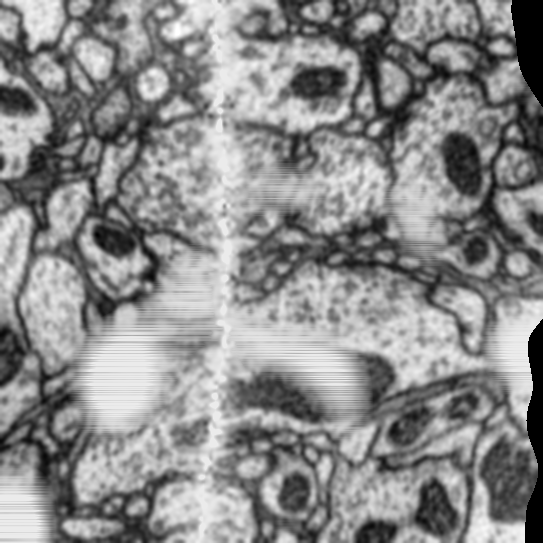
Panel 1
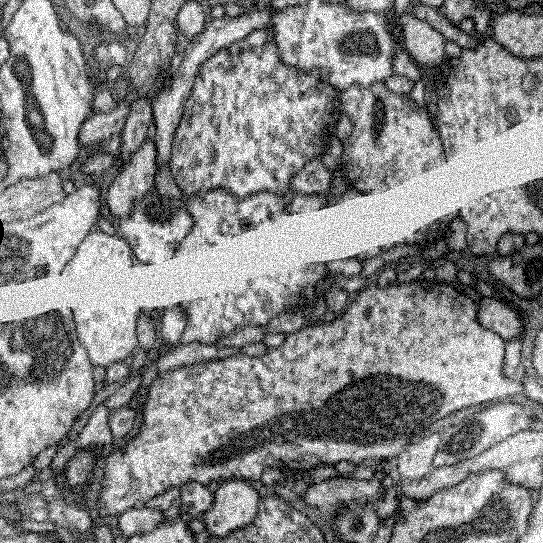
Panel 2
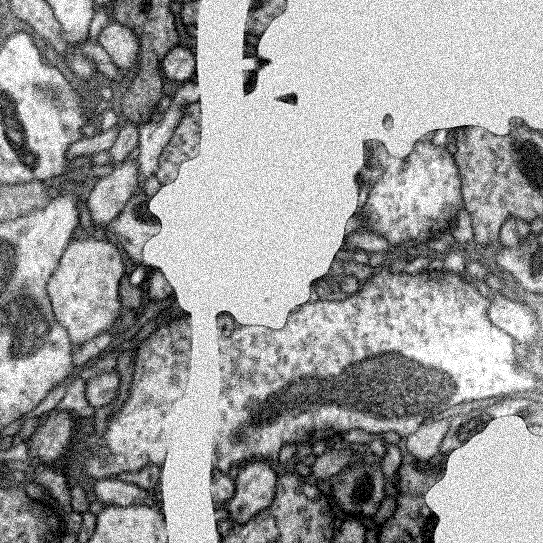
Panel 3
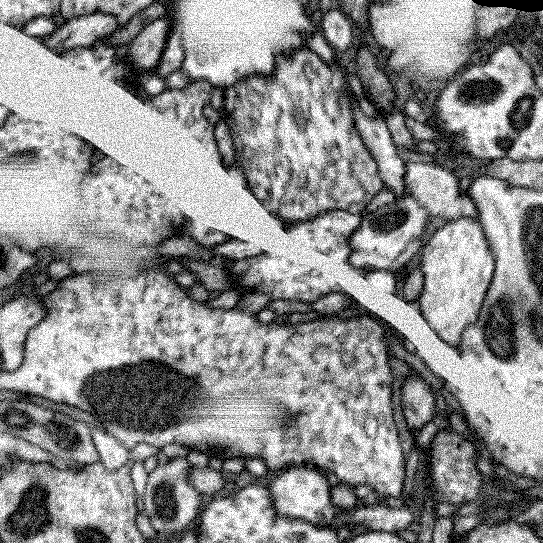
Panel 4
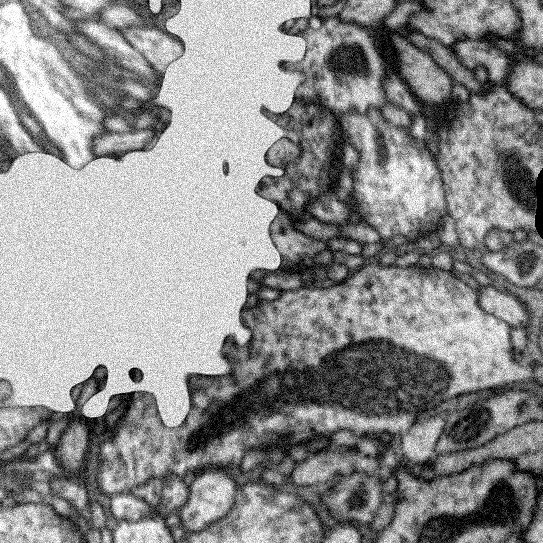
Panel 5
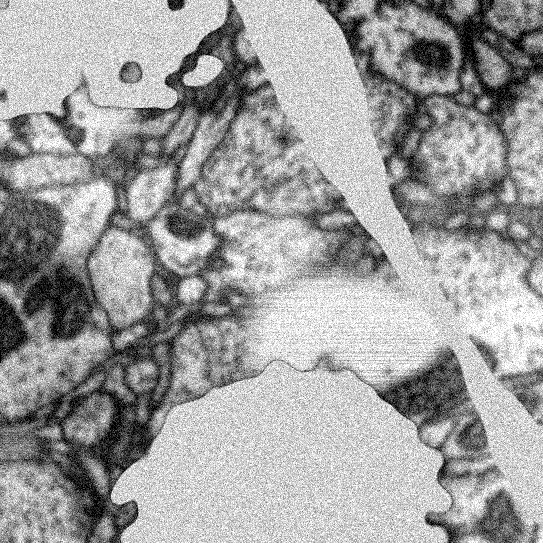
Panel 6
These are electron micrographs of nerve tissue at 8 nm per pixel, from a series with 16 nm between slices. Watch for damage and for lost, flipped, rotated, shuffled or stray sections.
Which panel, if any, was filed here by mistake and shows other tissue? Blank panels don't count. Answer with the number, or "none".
none

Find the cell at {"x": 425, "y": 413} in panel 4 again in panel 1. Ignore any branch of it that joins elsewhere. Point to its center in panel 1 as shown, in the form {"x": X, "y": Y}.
{"x": 67, "y": 420}

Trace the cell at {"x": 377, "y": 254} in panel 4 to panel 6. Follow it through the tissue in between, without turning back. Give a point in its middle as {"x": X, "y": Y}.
{"x": 182, "y": 239}

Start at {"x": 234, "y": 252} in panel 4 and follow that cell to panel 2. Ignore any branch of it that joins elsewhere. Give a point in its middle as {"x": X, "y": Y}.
{"x": 301, "y": 205}

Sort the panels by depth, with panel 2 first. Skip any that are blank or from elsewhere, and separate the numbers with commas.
2, 5, 3, 6, 1, 4

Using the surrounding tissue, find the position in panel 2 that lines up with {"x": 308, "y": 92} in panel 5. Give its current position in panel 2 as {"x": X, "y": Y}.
{"x": 304, "y": 64}

